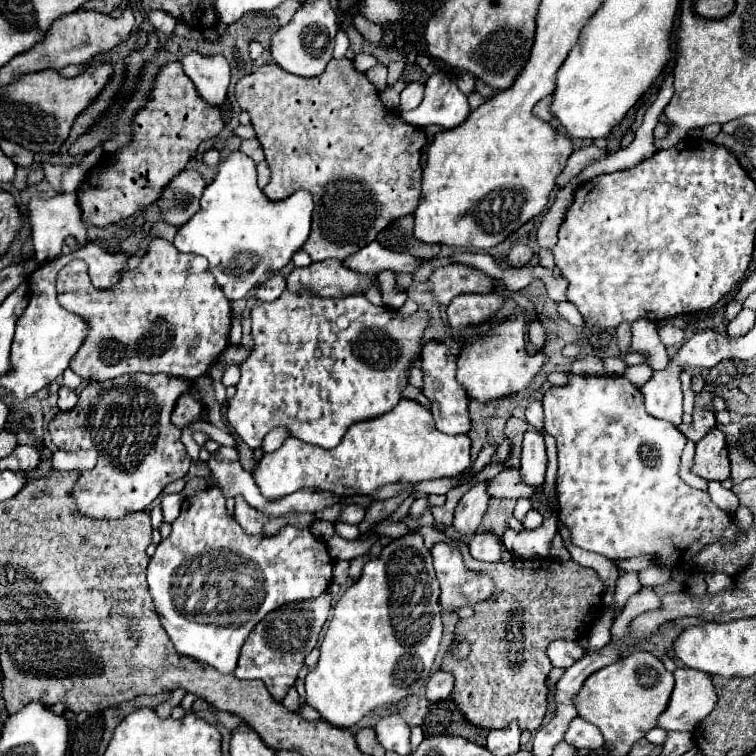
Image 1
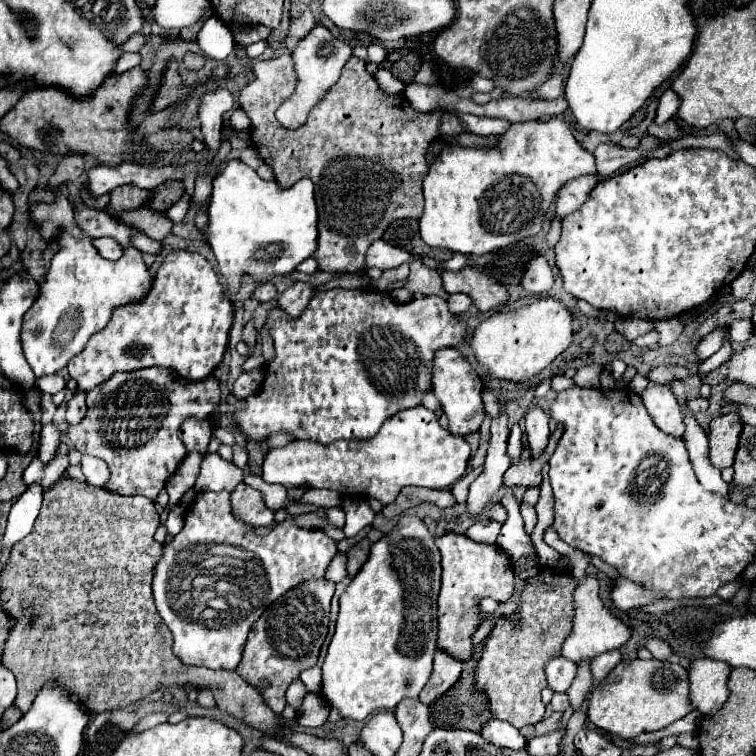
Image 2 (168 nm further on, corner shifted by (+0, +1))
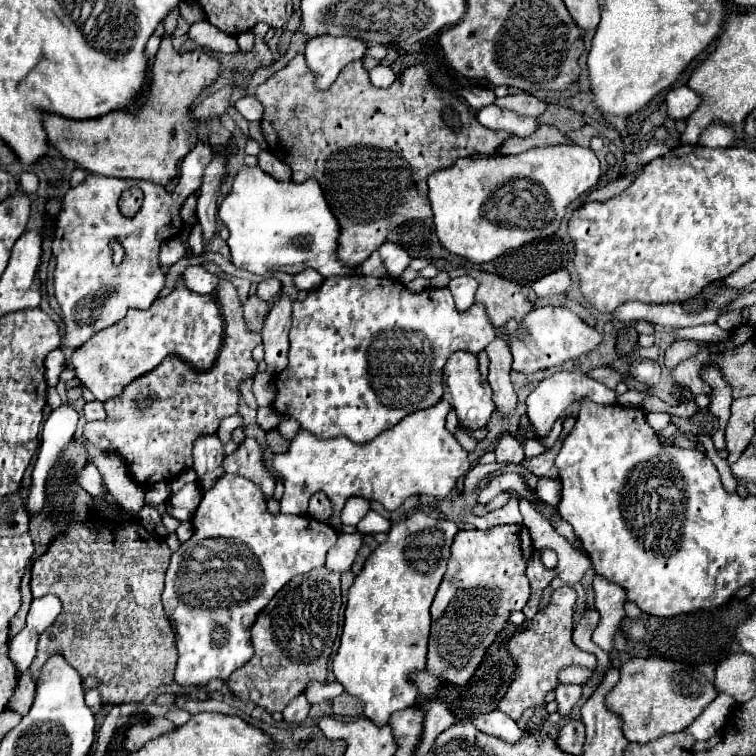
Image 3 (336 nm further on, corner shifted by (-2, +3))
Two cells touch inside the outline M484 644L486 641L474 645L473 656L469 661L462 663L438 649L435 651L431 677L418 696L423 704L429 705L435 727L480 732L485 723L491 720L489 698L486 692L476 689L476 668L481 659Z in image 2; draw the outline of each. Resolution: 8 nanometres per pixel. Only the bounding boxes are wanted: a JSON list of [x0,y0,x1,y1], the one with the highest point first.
[[429,641,491,732],[418,649,463,705]]

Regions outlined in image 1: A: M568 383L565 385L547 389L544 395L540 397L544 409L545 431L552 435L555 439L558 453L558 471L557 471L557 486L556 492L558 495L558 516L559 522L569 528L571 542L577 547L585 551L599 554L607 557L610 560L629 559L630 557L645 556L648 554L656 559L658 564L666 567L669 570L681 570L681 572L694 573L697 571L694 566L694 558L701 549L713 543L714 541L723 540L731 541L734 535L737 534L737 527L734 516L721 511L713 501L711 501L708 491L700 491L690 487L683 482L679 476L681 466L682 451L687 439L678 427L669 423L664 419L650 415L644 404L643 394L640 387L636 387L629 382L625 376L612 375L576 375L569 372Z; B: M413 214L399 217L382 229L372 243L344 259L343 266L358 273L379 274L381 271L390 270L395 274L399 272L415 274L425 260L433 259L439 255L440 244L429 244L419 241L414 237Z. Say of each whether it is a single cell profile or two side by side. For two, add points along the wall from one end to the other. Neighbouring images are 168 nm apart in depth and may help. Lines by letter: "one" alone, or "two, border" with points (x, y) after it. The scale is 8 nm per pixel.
A: one
B: two, border (375, 240), (390, 250), (408, 252), (413, 257), (422, 261)

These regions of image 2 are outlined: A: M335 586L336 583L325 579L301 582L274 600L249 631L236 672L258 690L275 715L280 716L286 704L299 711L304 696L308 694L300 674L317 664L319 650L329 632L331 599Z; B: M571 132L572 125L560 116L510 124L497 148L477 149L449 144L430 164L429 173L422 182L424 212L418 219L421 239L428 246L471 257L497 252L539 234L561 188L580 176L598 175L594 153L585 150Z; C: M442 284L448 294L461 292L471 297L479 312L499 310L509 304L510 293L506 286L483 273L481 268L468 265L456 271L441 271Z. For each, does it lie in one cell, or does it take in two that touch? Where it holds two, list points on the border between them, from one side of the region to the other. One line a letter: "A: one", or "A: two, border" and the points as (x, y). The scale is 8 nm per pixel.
A: two, border (299, 679), (295, 679), (286, 689), (286, 703)
B: one
C: one

